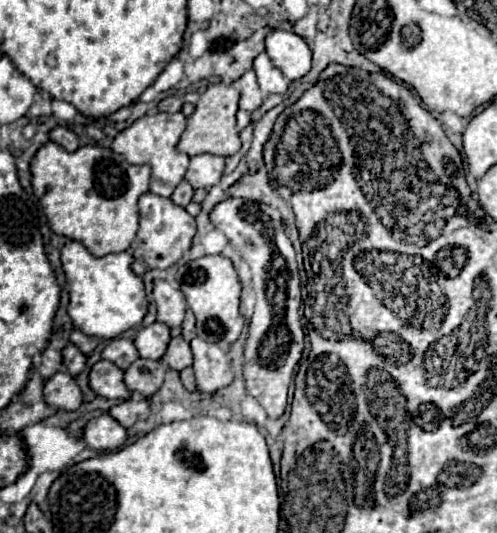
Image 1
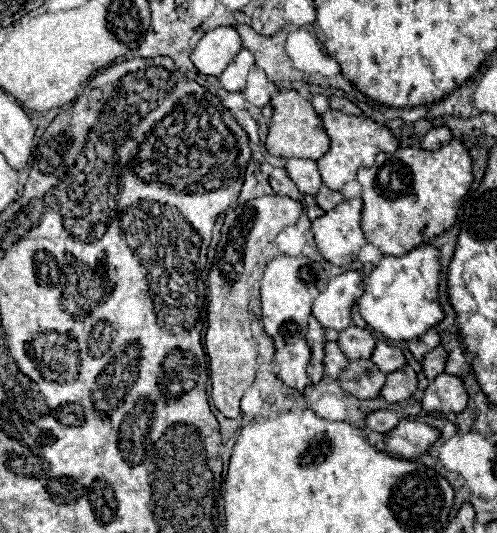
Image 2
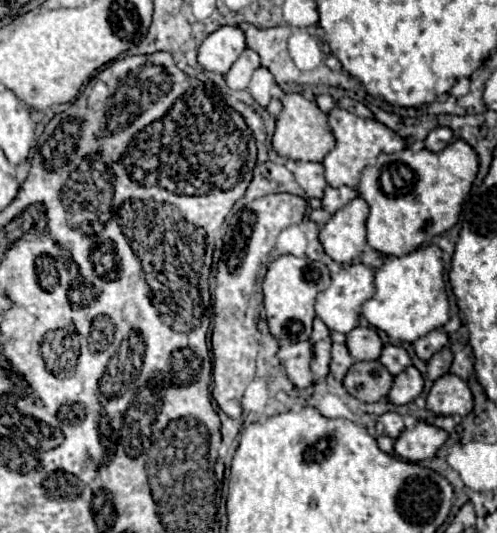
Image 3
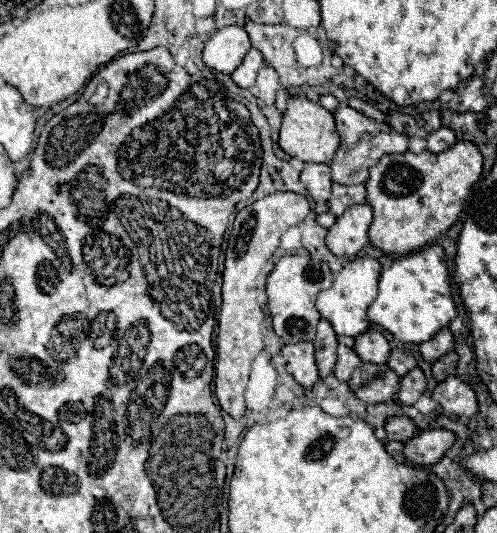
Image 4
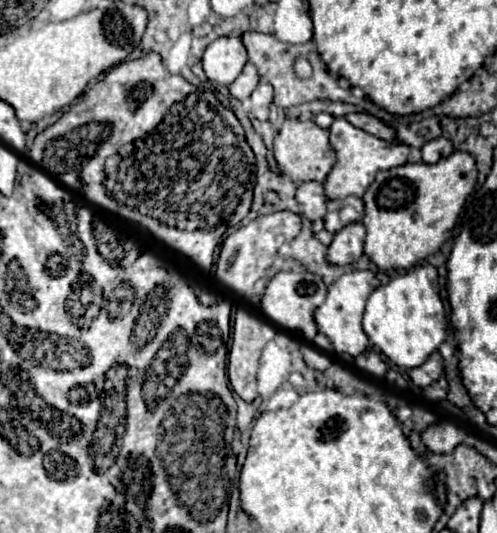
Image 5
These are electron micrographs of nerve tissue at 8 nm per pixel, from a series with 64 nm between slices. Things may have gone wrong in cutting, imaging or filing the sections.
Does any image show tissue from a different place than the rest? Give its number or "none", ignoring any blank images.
none

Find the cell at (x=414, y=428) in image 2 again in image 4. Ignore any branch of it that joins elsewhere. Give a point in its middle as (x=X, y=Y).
(x=426, y=448)

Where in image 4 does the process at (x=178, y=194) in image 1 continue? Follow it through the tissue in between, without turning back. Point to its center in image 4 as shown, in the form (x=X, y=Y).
(x=343, y=196)

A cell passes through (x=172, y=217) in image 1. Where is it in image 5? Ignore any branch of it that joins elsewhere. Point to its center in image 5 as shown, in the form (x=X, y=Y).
(x=349, y=246)

